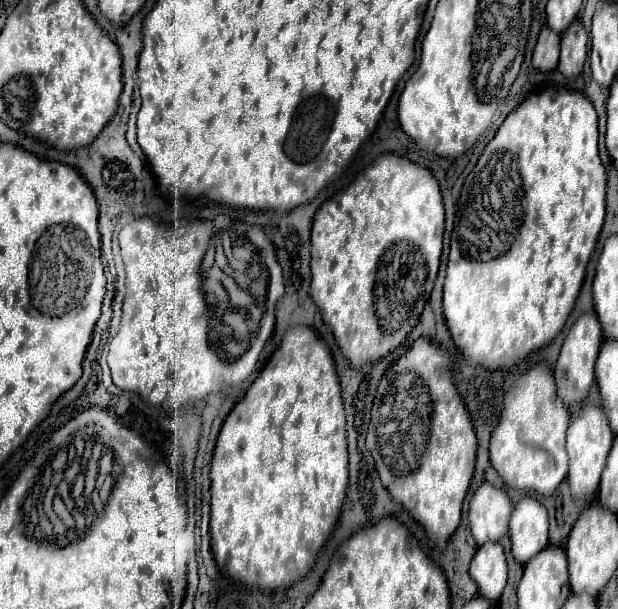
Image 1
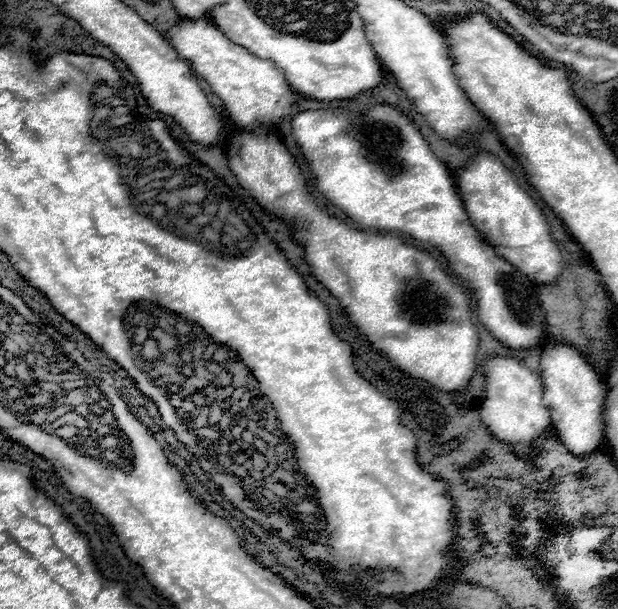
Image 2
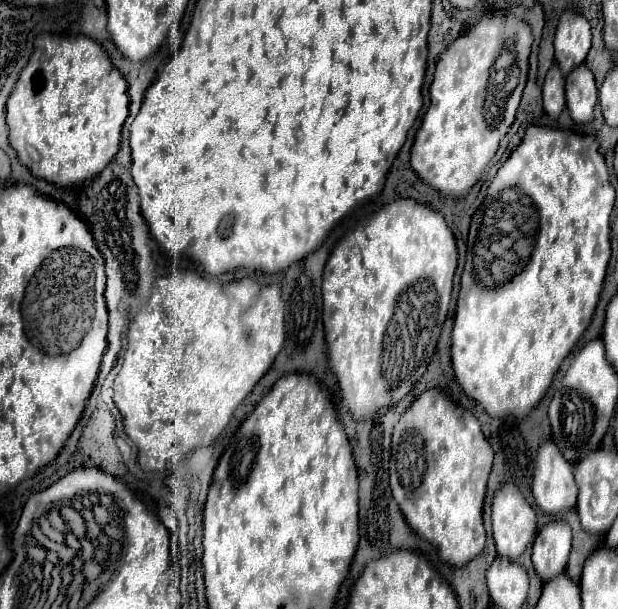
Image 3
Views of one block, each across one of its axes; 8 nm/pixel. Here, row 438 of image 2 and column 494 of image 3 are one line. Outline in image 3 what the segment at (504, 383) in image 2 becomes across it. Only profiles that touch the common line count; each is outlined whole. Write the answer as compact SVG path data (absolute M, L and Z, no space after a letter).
M502 486L492 502L492 532L500 556L518 560L538 532L536 512L514 486Z

